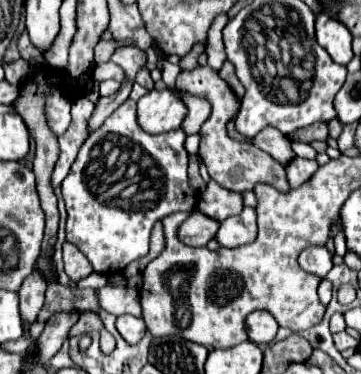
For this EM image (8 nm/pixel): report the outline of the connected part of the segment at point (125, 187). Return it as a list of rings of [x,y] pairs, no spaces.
[[[130,98],[114,110],[98,130],[88,134],[70,168],[70,174],[62,182],[62,196],[68,210],[66,240],[78,246],[96,272],[110,276],[124,270],[132,260],[148,254],[150,232],[158,220],[174,212],[196,210],[200,194],[194,190],[192,200],[192,186],[186,174],[188,152],[184,150],[184,138],[186,134],[182,128],[158,136],[144,132],[136,122],[136,102]]]

